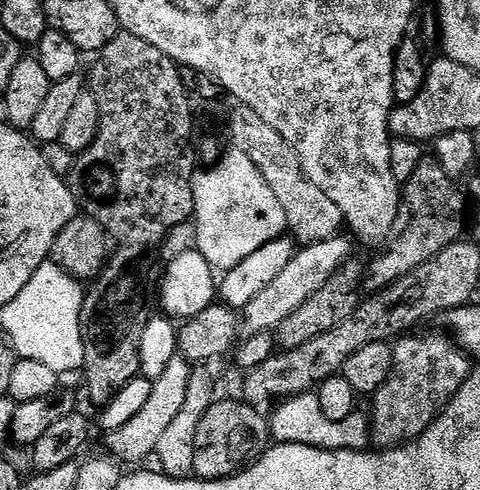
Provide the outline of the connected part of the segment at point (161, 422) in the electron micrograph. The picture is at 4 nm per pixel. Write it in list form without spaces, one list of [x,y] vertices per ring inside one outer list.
[[[177,355],[158,375],[158,379],[152,382],[150,399],[143,404],[142,409],[125,426],[109,432],[104,438],[104,445],[109,454],[115,457],[121,463],[127,461],[144,461],[149,456],[155,454],[161,436],[169,424],[177,417],[178,411],[181,410],[182,403],[185,402],[186,387],[189,386],[190,373],[193,366],[185,361],[183,357]]]

